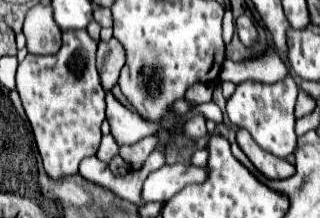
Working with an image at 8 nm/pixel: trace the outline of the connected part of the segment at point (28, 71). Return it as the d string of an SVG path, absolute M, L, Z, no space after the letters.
M86 29L80 31L64 31L64 45L56 55L26 55L26 59L18 65L16 73L16 89L20 93L22 105L26 109L26 117L32 125L32 133L38 145L38 153L42 157L44 171L52 179L68 177L78 173L78 165L84 157L96 155L100 147L100 125L104 121L104 89L100 85L100 77L96 71L96 41L90 39Z

